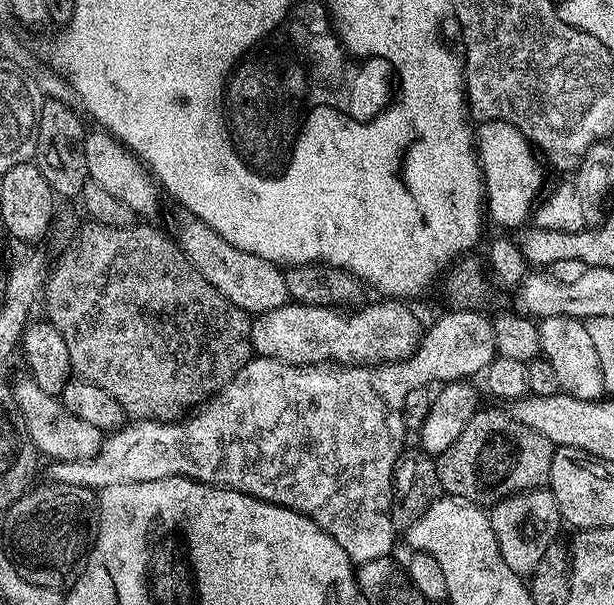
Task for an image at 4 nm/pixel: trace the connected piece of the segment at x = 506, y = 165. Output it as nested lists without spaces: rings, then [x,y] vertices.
[[[503,120],[482,121],[475,130],[475,145],[485,184],[488,217],[490,214],[501,226],[523,225],[534,213],[545,182],[538,151],[523,131]]]

